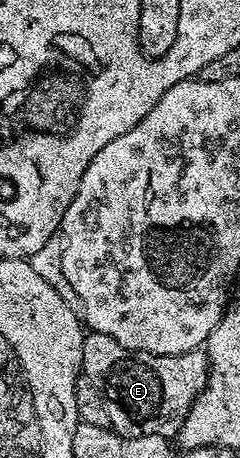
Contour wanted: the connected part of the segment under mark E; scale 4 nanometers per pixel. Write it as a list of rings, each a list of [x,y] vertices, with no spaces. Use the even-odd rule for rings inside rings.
[[[89,331],[84,337],[80,366],[83,375],[88,376],[106,398],[110,427],[124,440],[138,438],[142,434],[175,437],[196,397],[208,385],[207,351],[155,356],[130,350],[114,342],[114,338],[94,331]]]

